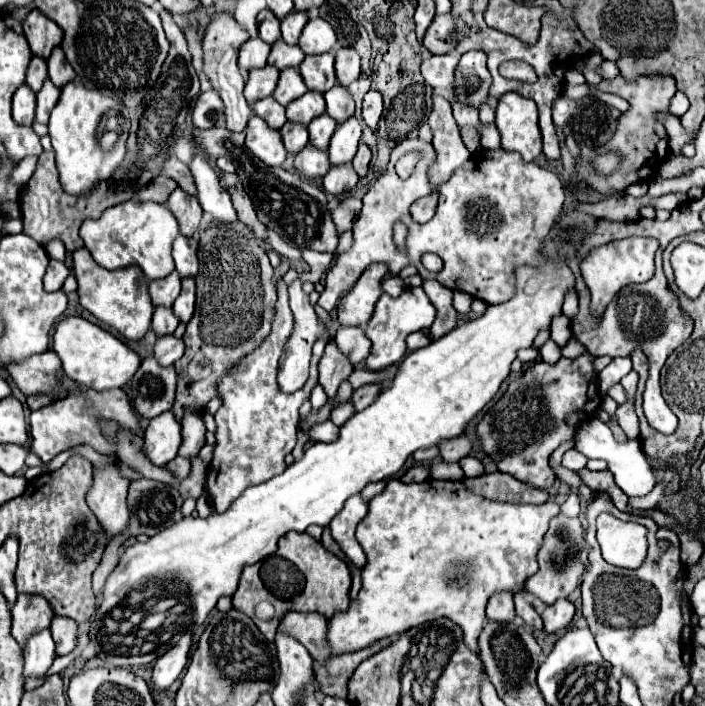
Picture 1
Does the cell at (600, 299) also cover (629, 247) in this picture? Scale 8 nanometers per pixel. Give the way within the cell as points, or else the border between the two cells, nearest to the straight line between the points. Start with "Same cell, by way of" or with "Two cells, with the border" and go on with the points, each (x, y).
Same cell, by way of (614, 272)

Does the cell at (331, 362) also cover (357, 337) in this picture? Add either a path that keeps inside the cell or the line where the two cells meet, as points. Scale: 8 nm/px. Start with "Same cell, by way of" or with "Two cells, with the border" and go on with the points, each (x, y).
Two cells, with the border (333, 341), (336, 343), (338, 350), (341, 350), (342, 354), (345, 354), (346, 358), (349, 358), (350, 362), (354, 366)

